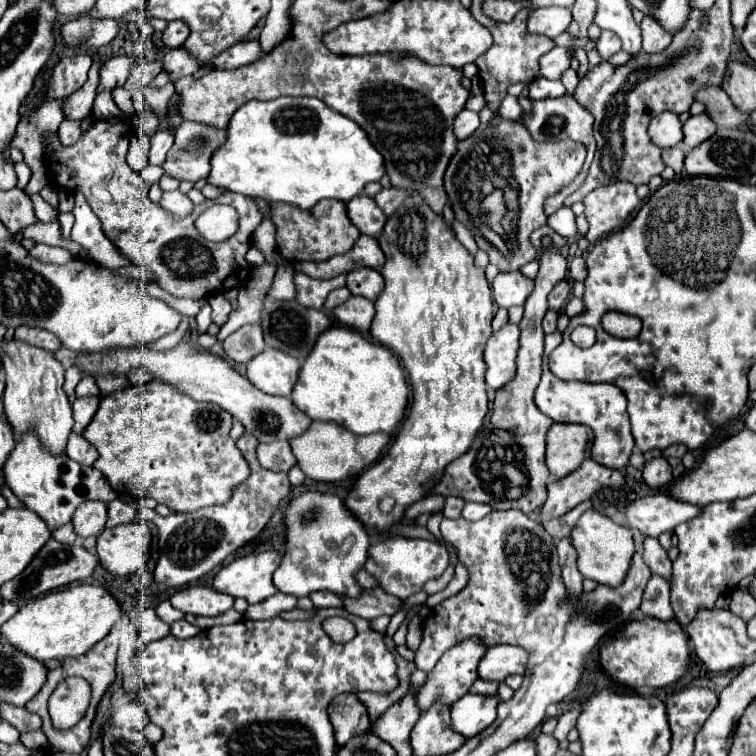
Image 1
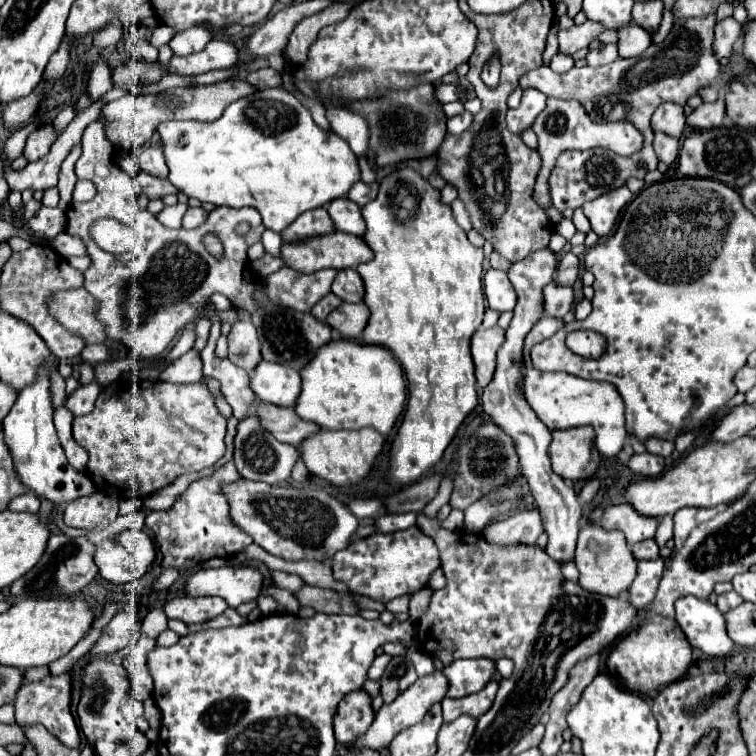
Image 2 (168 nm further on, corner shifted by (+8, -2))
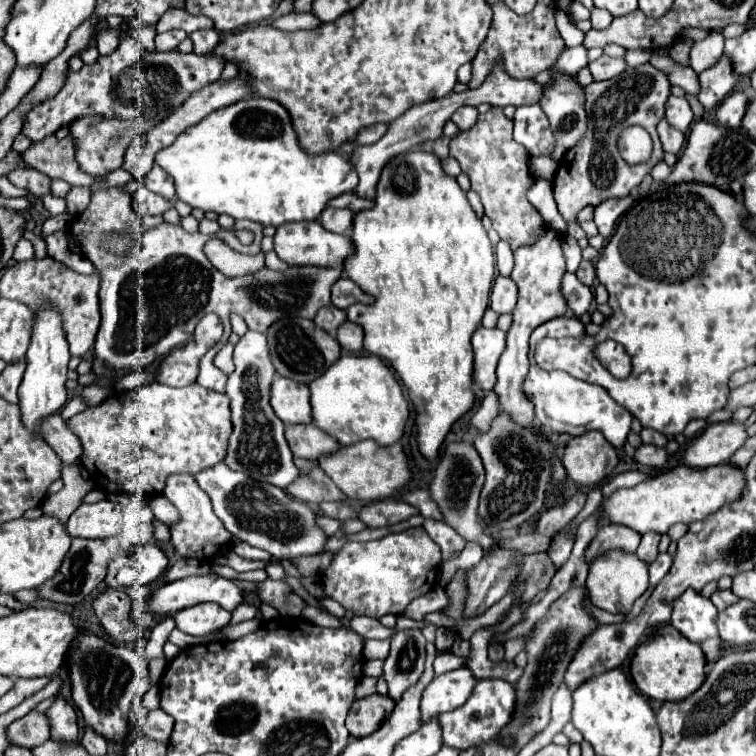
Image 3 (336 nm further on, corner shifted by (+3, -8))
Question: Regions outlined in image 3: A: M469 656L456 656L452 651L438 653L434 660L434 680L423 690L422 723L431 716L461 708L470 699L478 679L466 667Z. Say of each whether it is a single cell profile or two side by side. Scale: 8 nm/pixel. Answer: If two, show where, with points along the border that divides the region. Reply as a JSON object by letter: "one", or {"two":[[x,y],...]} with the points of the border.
{"A":{"two":[[465,667],[460,666],[436,675]]}}

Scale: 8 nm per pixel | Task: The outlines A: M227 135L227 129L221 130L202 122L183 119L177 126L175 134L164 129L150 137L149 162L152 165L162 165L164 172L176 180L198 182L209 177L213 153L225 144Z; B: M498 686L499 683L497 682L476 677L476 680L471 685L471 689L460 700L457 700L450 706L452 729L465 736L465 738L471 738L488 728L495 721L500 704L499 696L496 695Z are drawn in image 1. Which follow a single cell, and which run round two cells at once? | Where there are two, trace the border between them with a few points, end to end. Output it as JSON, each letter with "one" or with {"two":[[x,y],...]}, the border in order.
{"A":{"two":[[174,134],[172,145],[163,164]]},"B":{"two":[[468,691],[482,695],[495,695]]}}

